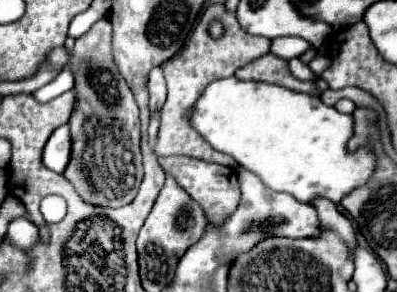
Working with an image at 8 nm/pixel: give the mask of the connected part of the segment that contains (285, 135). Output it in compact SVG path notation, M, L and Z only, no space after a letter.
M235 77L213 81L203 91L197 105L189 111L189 123L209 145L231 155L239 165L253 171L269 189L285 191L301 203L309 203L313 197L325 197L339 203L349 191L367 183L375 169L375 155L371 151L347 151L347 141L353 135L351 115L343 115L337 109L323 105L315 95L291 91L279 85L241 81Z

